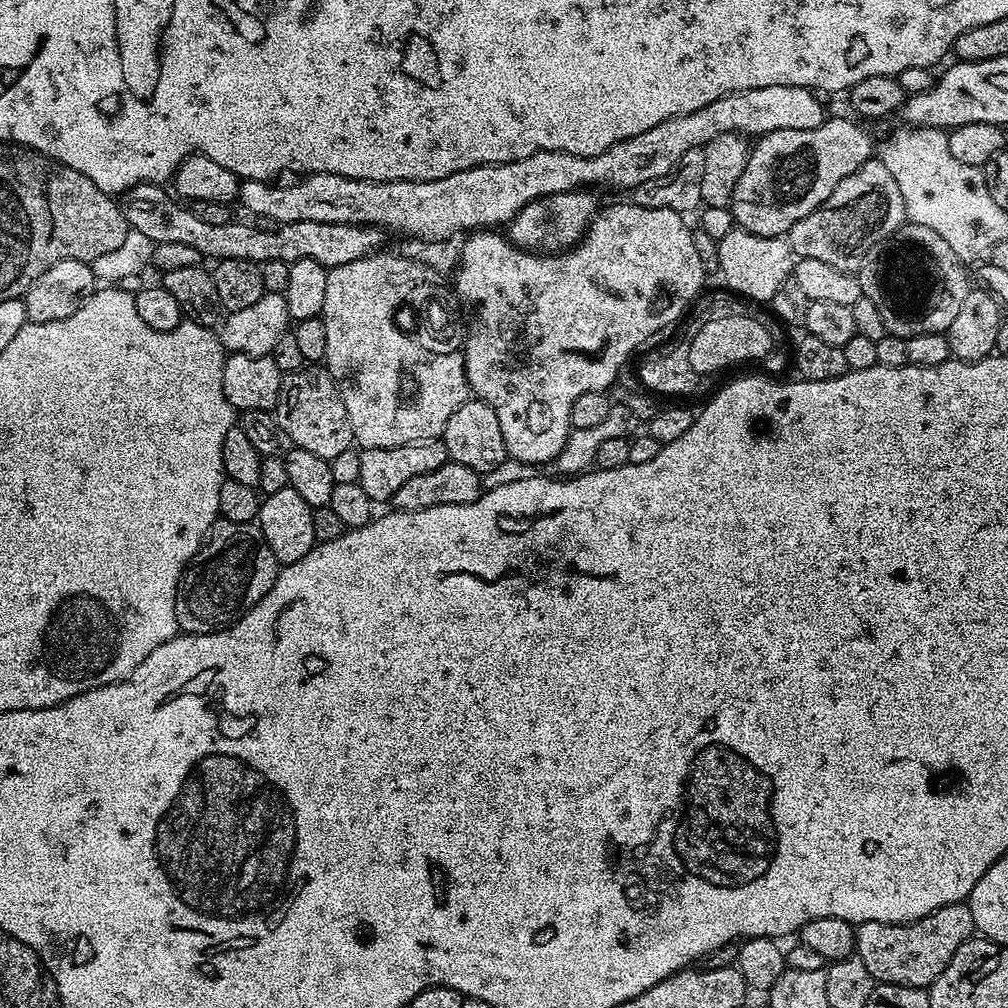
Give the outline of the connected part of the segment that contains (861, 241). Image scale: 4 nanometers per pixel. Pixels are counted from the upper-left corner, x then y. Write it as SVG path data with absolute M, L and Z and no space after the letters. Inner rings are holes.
M873 158L854 170L850 178L842 178L834 194L830 194L830 198L826 198L818 210L798 221L786 233L786 239L797 257L815 258L827 262L829 266L838 266L838 270L859 273L867 260L880 253L880 247L905 220L898 182L894 182L883 162Z

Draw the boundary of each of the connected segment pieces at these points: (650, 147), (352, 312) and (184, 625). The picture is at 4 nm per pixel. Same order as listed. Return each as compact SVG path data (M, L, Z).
M762 86L754 90L738 90L722 98L714 98L714 102L702 106L702 110L658 122L658 126L634 138L626 138L602 150L602 154L579 156L569 152L535 152L514 162L483 164L477 168L456 170L454 174L437 180L353 180L350 176L325 172L300 174L289 179L292 180L289 184L269 182L264 178L241 180L238 204L252 212L253 217L274 218L277 225L286 222L338 222L370 226L388 234L401 232L399 235L404 238L436 240L455 237L455 232L468 234L473 230L496 230L511 224L513 218L539 196L577 190L601 190L600 188L631 190L642 186L642 182L662 178L680 161L682 154L690 154L690 150L703 148L705 144L718 138L718 134L738 132L745 138L759 138L774 130L814 130L814 126L822 126L826 119L819 98L821 99L813 89L798 86Z
M384 255L363 256L354 262L334 266L328 269L326 278L326 302L322 313L326 326L323 363L342 394L342 402L346 402L352 438L361 449L393 448L422 438L443 437L450 414L470 399L463 355L430 353L396 325L396 307L405 303L421 282L422 268L400 255Z
M217 518L210 526L210 530L204 536L204 541L200 543L200 548L194 554L194 558L188 563L184 573L180 576L180 585L176 588L176 627L181 633L187 634L193 632L194 634L202 634L203 632L214 632L222 628L228 627L228 625L234 623L235 620L239 620L241 616L245 616L250 609L254 607L256 603L262 597L264 597L270 590L270 586L274 586L276 581L276 573L278 571L278 565L274 554L270 550L270 546L264 540L263 534L260 533L259 527L255 523L243 524L242 522L230 522L229 520L222 520Z

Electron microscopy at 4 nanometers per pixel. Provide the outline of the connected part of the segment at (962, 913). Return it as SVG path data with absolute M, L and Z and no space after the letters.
M967 903L942 906L934 914L909 924L887 924L866 922L855 925L856 950L854 955L862 958L866 970L882 984L914 986L927 989L946 970L950 958L967 940L973 939L976 927L974 914L970 914Z

